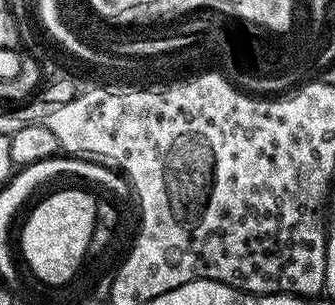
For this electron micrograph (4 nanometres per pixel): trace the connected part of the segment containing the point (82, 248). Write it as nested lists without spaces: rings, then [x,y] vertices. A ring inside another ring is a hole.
[[[63,188],[52,196],[47,196],[27,216],[23,224],[23,237],[19,244],[23,247],[23,260],[31,267],[31,272],[43,284],[67,284],[79,272],[83,259],[88,259],[90,239],[93,238],[95,219],[98,214],[96,197],[82,192],[79,188]]]

